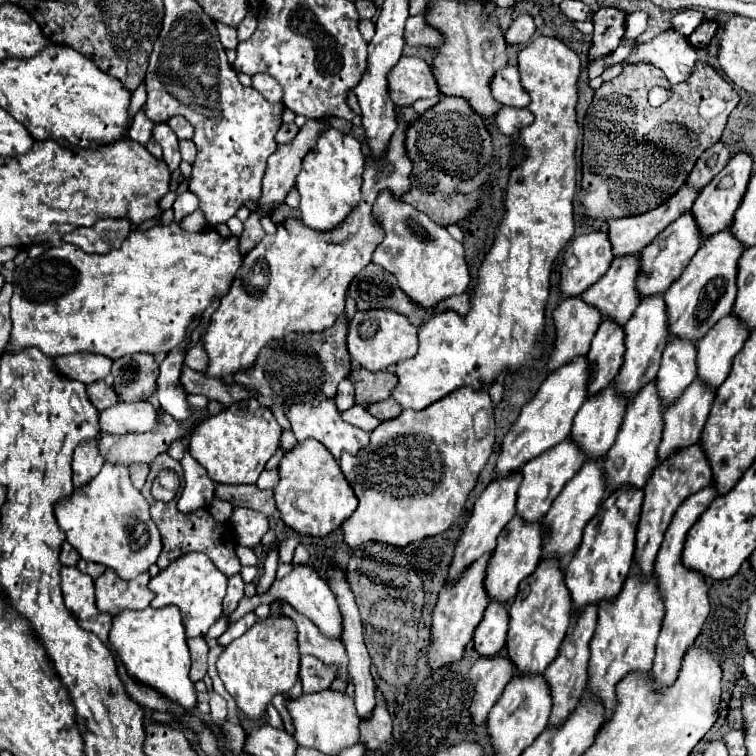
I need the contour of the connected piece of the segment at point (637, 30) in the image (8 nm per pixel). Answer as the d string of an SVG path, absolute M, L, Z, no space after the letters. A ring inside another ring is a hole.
M644 12L628 14L628 18L626 18L626 22L624 22L622 44L624 44L624 42L634 42L634 40L638 40L638 36L646 30L646 22L648 22L648 16L646 16Z

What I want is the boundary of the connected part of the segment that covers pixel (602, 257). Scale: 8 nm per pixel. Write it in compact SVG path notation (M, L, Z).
M590 232L578 236L564 252L564 266L560 268L560 296L580 296L588 286L598 282L610 268L612 246L608 244L608 232Z

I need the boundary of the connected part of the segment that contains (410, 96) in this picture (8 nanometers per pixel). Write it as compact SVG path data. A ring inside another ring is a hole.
M402 56L388 72L388 94L396 106L410 106L420 98L438 96L432 68L422 58Z

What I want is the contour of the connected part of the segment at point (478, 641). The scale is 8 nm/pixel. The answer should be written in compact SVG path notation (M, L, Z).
M488 604L482 622L474 632L474 650L480 658L496 656L504 648L504 632L508 632L508 608L500 604Z

